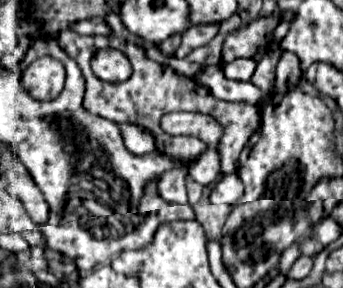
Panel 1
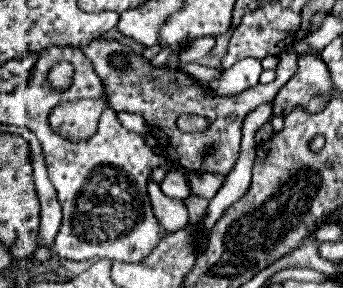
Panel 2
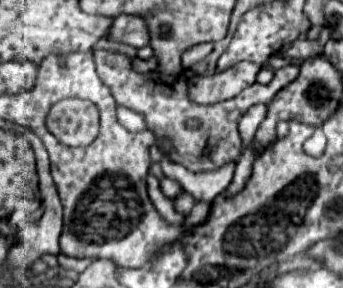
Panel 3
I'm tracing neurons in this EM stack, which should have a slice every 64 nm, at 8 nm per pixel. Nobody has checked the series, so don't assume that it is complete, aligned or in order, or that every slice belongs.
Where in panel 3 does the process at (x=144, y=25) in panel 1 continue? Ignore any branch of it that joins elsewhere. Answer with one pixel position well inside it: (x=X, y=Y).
(x=130, y=29)

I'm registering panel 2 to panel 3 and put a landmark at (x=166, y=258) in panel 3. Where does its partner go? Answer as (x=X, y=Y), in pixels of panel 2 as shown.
(x=166, y=258)

